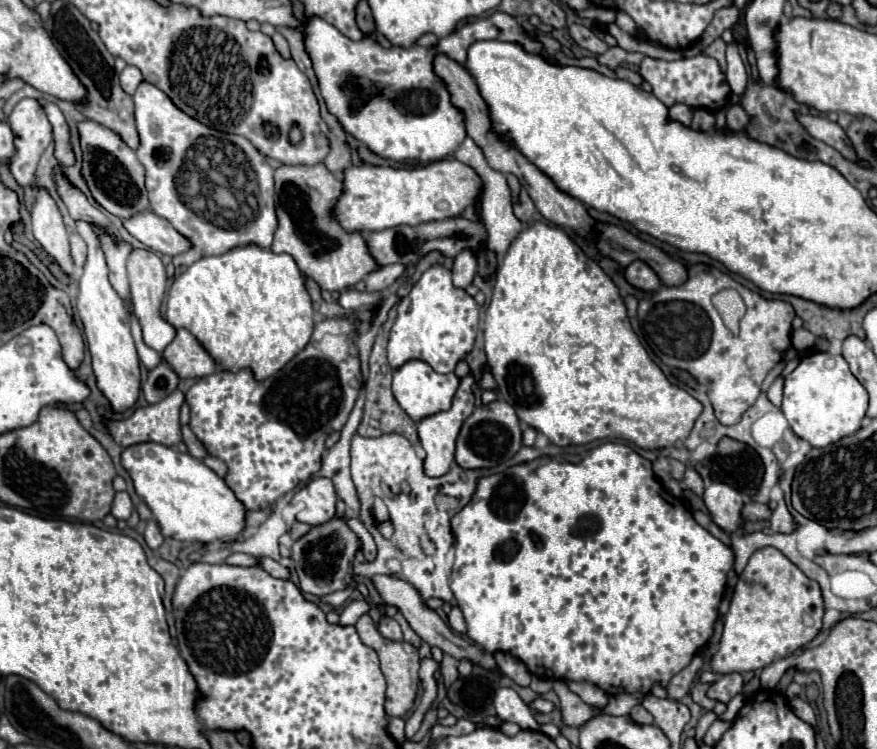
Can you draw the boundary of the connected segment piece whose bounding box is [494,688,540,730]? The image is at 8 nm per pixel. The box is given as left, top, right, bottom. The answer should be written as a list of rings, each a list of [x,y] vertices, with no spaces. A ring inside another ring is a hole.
[[[498,688],[494,696],[494,708],[500,720],[516,722],[524,730],[540,730],[538,722],[534,720],[532,710],[512,688]]]

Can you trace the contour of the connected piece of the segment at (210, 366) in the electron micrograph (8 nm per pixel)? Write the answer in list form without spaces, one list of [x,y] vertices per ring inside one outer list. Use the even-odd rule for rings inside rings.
[[[176,328],[172,344],[162,352],[162,360],[180,378],[202,378],[216,370],[214,360],[200,346],[200,342],[184,328]]]

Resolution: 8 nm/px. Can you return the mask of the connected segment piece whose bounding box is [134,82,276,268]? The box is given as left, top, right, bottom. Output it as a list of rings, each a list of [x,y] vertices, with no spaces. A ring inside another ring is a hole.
[[[142,82],[134,94],[136,126],[140,134],[138,160],[146,168],[150,210],[166,218],[180,234],[190,238],[192,250],[178,254],[174,266],[188,266],[200,256],[216,256],[240,244],[270,248],[276,230],[274,170],[266,158],[244,138],[216,132],[184,114],[168,94]],[[206,182],[214,184],[212,202],[206,204]]]

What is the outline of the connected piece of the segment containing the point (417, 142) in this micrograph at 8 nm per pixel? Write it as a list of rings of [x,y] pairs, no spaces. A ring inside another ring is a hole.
[[[312,18],[308,22],[304,48],[312,58],[328,110],[340,120],[346,132],[378,156],[396,162],[436,162],[454,154],[454,150],[464,142],[464,112],[460,112],[460,108],[452,108],[444,80],[436,80],[436,72],[432,72],[432,48],[420,48],[418,44],[412,48],[384,48],[370,38],[354,42],[322,18]]]

